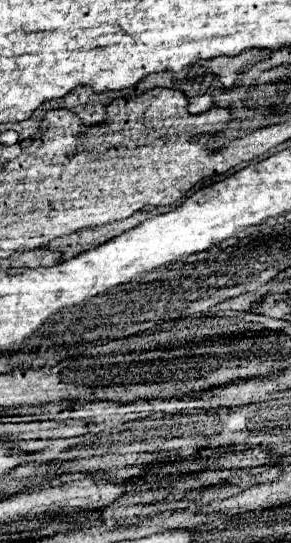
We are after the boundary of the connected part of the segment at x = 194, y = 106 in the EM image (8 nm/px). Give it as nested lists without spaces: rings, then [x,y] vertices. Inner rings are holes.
[[[196,96],[196,98],[190,100],[188,110],[196,114],[196,112],[204,112],[204,110],[208,110],[212,104],[214,104],[214,98],[212,98],[212,96]]]

